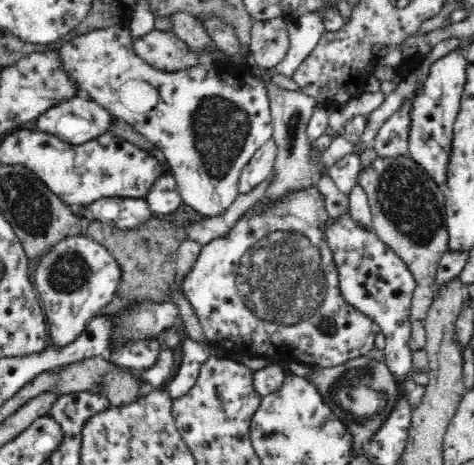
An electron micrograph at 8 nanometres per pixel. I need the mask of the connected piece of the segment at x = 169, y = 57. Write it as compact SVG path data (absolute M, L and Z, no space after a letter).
M153 29L140 37L131 36L131 43L135 54L160 71L175 72L199 65L199 57L173 32Z

